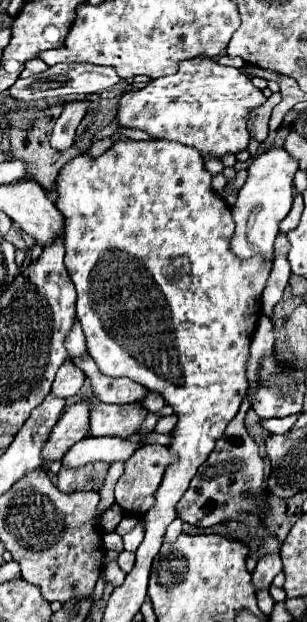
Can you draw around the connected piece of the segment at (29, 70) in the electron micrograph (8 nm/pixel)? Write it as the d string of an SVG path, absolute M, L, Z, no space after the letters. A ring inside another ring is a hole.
M31 59L31 61L25 63L25 69L23 69L21 77L29 77L29 75L35 75L39 71L45 71L45 69L47 69L47 65L41 59Z

